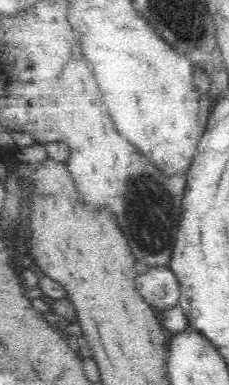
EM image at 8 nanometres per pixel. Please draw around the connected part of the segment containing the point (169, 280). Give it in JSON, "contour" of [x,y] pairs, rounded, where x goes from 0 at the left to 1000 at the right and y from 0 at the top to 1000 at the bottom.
{"contour":[[[738,688],[611,696],[590,745],[681,810],[751,800],[782,782],[777,725]]]}

